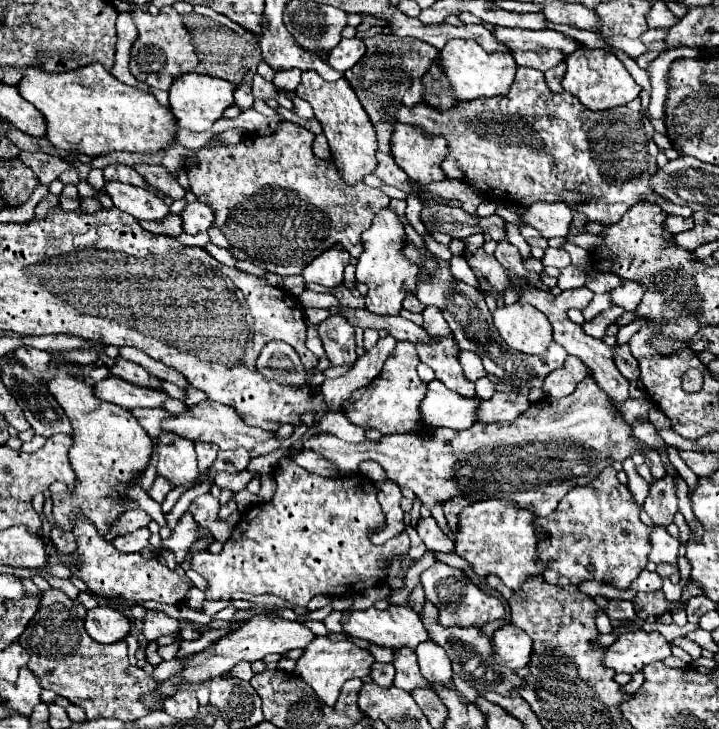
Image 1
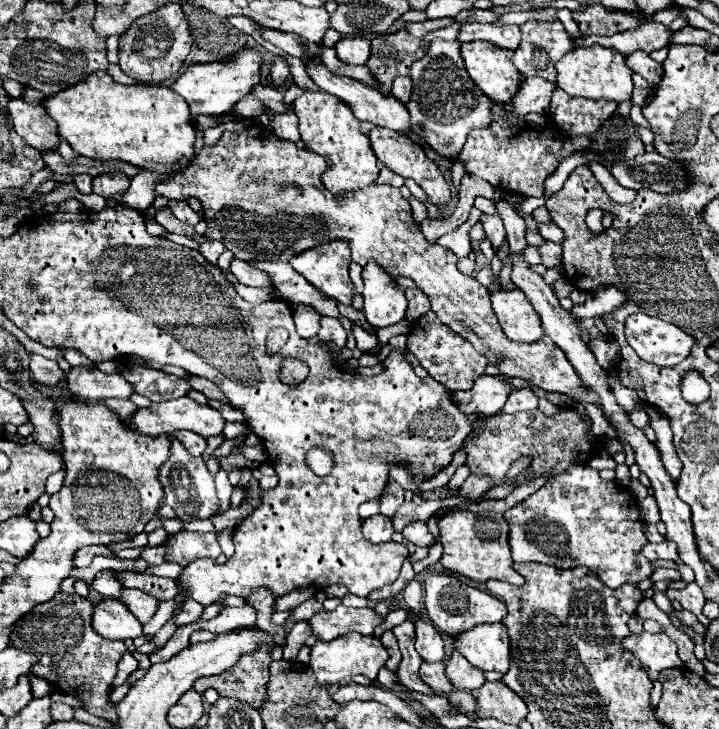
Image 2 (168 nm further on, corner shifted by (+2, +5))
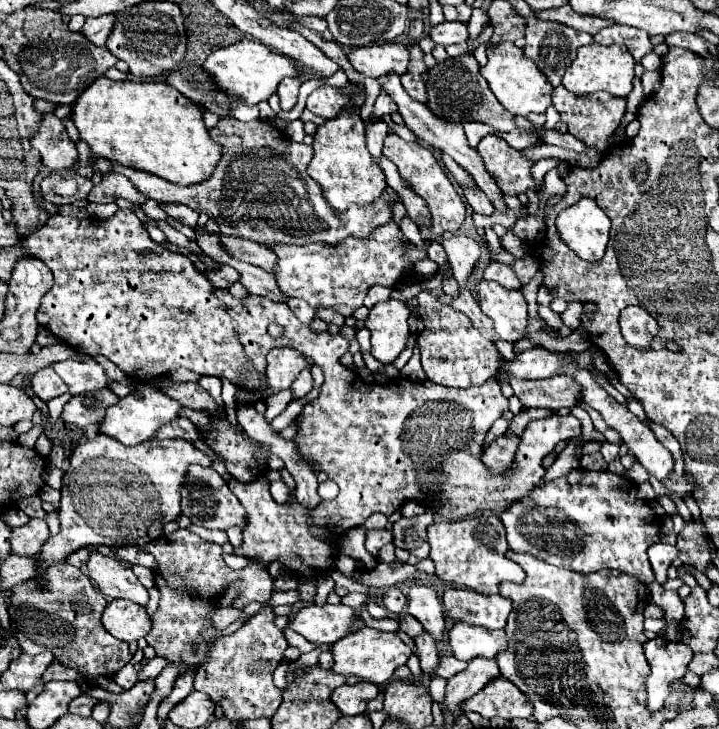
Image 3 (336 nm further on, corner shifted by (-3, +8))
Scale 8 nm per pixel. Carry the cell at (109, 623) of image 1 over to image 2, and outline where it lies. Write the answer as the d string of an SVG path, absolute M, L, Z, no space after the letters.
M104 599L94 607L92 627L106 639L136 639L142 635L142 623L124 609L118 599Z

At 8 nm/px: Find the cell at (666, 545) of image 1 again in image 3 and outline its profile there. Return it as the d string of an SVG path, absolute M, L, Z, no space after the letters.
M657 542L657 544L649 546L647 554L649 554L649 562L653 564L657 582L659 582L659 584L665 584L668 579L668 568L673 564L673 560L677 560L677 556L679 556L679 554L677 554L677 546Z

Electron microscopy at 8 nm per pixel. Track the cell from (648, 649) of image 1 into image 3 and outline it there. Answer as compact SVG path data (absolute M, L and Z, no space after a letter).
M653 638L643 644L651 674L645 680L647 708L661 710L665 698L669 696L669 684L683 678L691 662L691 650L685 642L669 642L663 638Z

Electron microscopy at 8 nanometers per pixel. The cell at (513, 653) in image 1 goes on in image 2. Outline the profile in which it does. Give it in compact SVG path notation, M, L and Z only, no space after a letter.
M496 623L496 625L476 625L476 629L464 631L464 633L458 635L458 641L454 643L454 647L476 669L498 671L498 673L506 673L508 671L508 665L510 665L510 641L508 641L508 633L506 633L502 623Z

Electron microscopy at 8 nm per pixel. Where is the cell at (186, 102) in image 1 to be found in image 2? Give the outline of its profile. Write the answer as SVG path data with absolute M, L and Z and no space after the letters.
M240 49L230 59L210 61L210 63L194 63L190 65L180 79L174 83L174 91L186 99L192 115L222 115L232 111L232 107L248 95L256 85L260 85L260 69L262 55L256 49Z

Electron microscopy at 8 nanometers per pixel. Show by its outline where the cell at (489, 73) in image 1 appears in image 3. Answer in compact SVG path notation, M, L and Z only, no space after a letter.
M501 42L497 46L487 46L487 64L481 68L481 76L487 80L489 88L495 92L497 100L503 104L505 110L527 116L531 112L545 112L551 106L551 84L547 82L545 74L525 58L523 50L511 42Z

